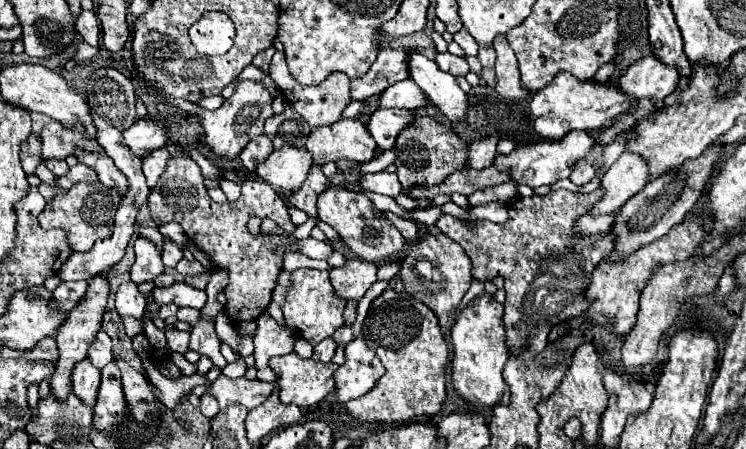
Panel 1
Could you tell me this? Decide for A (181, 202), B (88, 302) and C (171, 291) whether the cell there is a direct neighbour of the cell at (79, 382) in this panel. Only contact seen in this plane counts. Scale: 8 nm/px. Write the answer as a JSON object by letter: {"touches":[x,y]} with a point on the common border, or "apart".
{"A":"apart","B":{"touches":[71,373]},"C":"apart"}

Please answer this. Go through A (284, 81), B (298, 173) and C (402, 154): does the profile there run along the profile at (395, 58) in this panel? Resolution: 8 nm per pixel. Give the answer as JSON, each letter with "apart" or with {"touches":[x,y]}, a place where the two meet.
{"A":{"touches":[349,90]},"B":"apart","C":"apart"}

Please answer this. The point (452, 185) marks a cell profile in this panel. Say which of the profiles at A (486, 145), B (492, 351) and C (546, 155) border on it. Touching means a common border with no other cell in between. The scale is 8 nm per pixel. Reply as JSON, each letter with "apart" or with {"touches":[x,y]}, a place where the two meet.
{"A":{"touches":[478,168]},"B":"apart","C":{"touches":[501,171]}}

